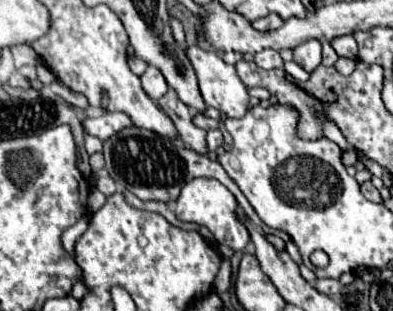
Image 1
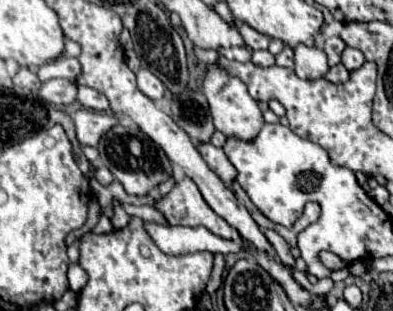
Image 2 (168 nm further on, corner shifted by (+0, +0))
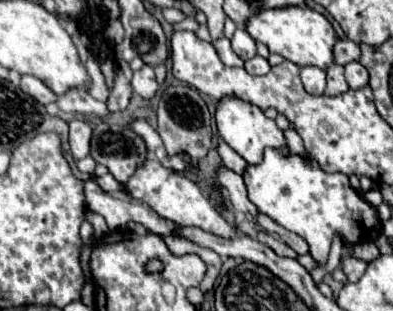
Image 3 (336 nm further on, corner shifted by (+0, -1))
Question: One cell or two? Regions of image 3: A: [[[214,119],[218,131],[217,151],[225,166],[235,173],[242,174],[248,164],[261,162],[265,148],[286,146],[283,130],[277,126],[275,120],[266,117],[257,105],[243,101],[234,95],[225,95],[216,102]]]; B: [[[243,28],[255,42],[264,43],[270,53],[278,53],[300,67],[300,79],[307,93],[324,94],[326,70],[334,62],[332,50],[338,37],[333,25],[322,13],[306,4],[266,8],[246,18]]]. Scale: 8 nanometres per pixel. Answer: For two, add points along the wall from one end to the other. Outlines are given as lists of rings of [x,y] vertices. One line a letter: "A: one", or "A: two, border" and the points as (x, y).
A: two, border (218, 137), (221, 137), (248, 163)
B: two, border (300, 68), (311, 64), (326, 69)

